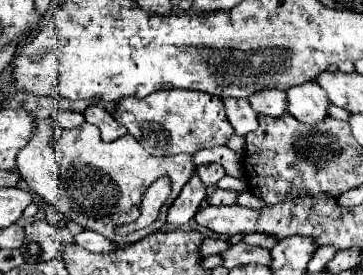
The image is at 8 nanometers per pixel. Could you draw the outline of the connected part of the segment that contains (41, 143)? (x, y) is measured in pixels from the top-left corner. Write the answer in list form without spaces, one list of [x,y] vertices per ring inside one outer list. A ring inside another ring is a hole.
[[[53,117],[35,121],[35,133],[31,141],[17,155],[21,177],[27,181],[29,189],[47,203],[55,203],[57,199],[59,163],[51,141],[55,135],[59,135],[59,131],[63,129]]]

